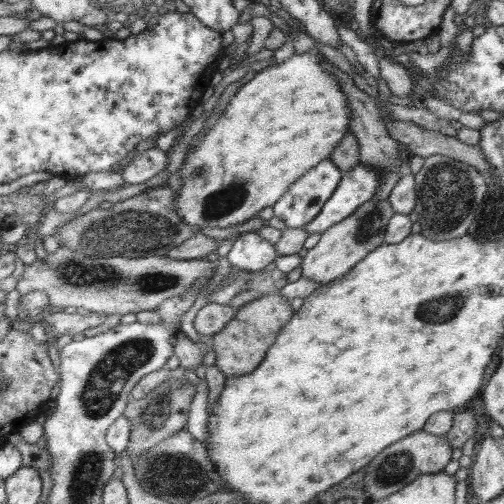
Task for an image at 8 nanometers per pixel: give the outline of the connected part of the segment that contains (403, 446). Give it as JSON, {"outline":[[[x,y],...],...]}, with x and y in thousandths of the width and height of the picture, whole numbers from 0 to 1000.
{"outline":[[[825,855],[798,869],[794,877],[762,889],[730,925],[722,942],[722,976],[734,998],[758,992],[790,976],[829,944],[881,935],[895,915],[899,891],[883,865],[865,865],[845,855]]]}

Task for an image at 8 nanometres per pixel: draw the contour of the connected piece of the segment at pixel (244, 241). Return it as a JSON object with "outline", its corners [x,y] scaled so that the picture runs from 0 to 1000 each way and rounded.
{"outline":[[[492,460],[464,478],[448,516],[464,530],[504,540],[544,522],[552,508],[544,486],[522,476],[512,460]]]}

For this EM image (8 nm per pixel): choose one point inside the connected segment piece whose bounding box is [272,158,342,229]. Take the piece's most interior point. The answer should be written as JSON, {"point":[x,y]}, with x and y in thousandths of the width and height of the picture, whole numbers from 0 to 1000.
{"point":[605,393]}

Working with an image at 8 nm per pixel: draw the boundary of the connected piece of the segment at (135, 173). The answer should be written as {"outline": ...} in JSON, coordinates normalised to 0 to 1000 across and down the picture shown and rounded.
{"outline":[[[302,292],[266,310],[252,329],[242,333],[238,345],[254,369],[282,365],[317,343],[331,325],[329,302]]]}

